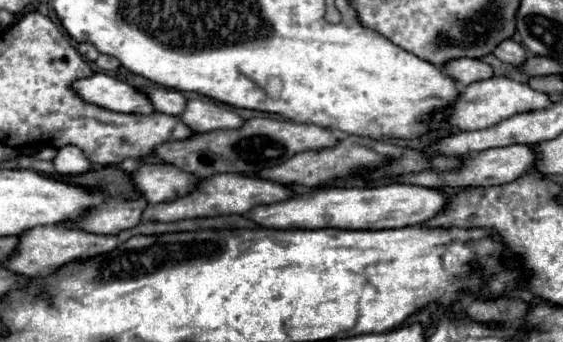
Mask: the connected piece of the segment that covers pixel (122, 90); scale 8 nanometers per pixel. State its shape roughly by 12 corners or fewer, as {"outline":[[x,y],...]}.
{"outline":[[105,73],[73,81],[85,103],[153,113],[143,93]]}

